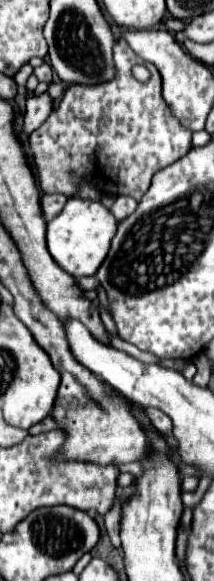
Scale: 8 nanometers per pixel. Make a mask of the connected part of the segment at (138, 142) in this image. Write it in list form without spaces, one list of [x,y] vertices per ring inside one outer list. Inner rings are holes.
[[[125,41],[115,43],[113,63],[115,77],[111,81],[99,85],[69,85],[61,97],[61,103],[53,107],[45,123],[29,135],[33,167],[43,193],[63,193],[67,197],[73,197],[77,191],[77,179],[85,177],[101,193],[131,195],[139,201],[149,189],[151,177],[159,169],[165,169],[167,165],[181,159],[191,149],[191,133],[187,133],[187,129],[181,129],[181,125],[175,125],[175,119],[171,117],[171,111],[161,97],[161,77],[155,65],[145,63],[151,77],[145,83],[137,81],[131,69],[135,65],[143,65],[143,61]]]

